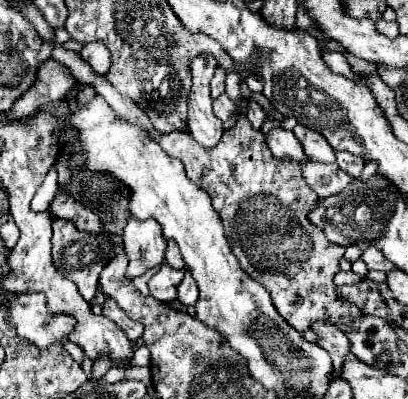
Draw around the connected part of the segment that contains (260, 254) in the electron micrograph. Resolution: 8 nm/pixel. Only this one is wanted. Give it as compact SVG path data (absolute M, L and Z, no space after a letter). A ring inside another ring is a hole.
M57 45L53 49L53 59L63 63L73 73L73 77L81 79L81 83L91 85L115 111L119 111L119 115L133 119L133 123L145 123L145 127L153 131L153 139L157 139L157 143L169 155L183 161L187 177L209 193L213 209L225 223L223 227L231 251L239 259L243 271L269 291L275 309L293 329L307 331L315 321L345 325L353 317L363 317L361 311L345 307L345 303L333 295L333 277L339 271L339 261L345 249L329 243L325 233L309 223L307 213L309 207L317 203L317 193L313 193L311 187L303 181L301 165L297 161L275 159L269 147L265 147L265 139L261 139L263 133L249 127L249 121L245 119L245 99L241 101L241 115L237 125L227 131L215 147L207 149L201 147L187 131L171 131L169 135L157 133L151 127L149 117L143 115L143 109L133 103L131 97L121 95L103 75L97 75L91 65L83 61L75 51L65 51L61 45ZM251 217L253 225L243 225Z

